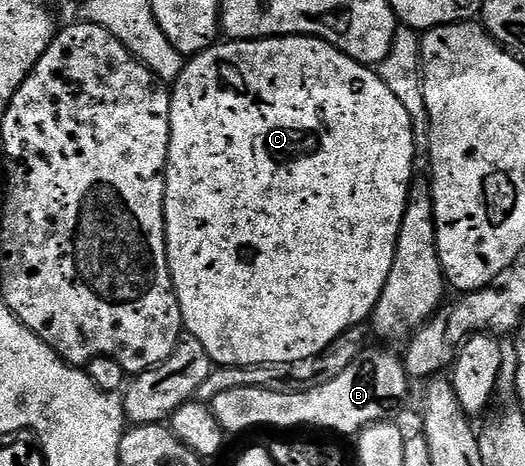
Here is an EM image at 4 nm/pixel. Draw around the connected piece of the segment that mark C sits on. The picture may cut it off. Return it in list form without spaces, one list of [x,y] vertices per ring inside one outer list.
[[[261,37],[259,41],[228,39],[223,43],[217,43],[212,48],[195,54],[185,64],[183,71],[180,72],[180,77],[170,89],[172,94],[170,147],[168,148],[168,166],[164,172],[164,238],[168,244],[168,270],[172,276],[172,286],[176,292],[178,307],[182,311],[187,336],[198,339],[198,343],[202,343],[206,355],[210,355],[210,359],[217,366],[294,363],[297,359],[310,359],[310,355],[318,355],[323,349],[330,347],[330,343],[334,343],[334,339],[338,339],[338,335],[342,335],[347,329],[360,327],[363,321],[365,324],[371,318],[372,311],[384,290],[386,279],[390,275],[390,267],[394,263],[398,235],[402,227],[404,212],[408,206],[408,190],[412,188],[414,180],[412,164],[416,161],[418,144],[415,141],[410,115],[406,113],[405,107],[402,107],[397,96],[380,78],[379,72],[367,65],[359,65],[357,61],[350,59],[330,43],[320,41],[316,37]]]

